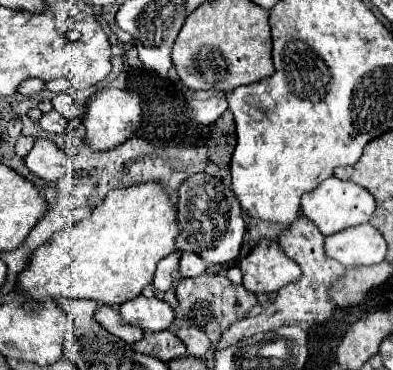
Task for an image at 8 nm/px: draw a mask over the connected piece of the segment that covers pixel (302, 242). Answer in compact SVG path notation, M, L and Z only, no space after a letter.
M298 212L298 218L288 226L288 230L282 230L278 234L278 244L282 248L282 252L292 258L300 270L302 276L296 282L286 284L284 288L280 288L276 292L274 302L256 318L242 318L242 322L234 322L234 326L230 326L230 330L226 330L226 334L220 336L218 346L214 348L224 350L226 346L232 346L234 342L240 342L240 338L250 338L254 334L260 332L272 332L284 324L292 324L292 322L324 322L326 318L330 318L334 306L328 298L328 288L334 280L338 280L344 274L344 266L340 262L336 262L334 258L326 256L324 252L324 236L320 234L320 230L314 226L314 222L310 222L302 212Z

